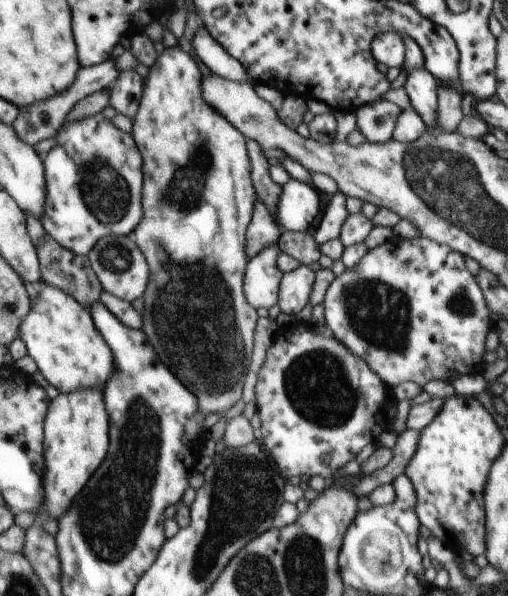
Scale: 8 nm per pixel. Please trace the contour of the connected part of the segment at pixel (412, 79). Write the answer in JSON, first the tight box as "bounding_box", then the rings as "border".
{"bounding_box":[404,68,438,129],"border":[[[427,68],[411,70],[404,84],[412,108],[421,116],[428,129],[437,126],[438,82]]]}

